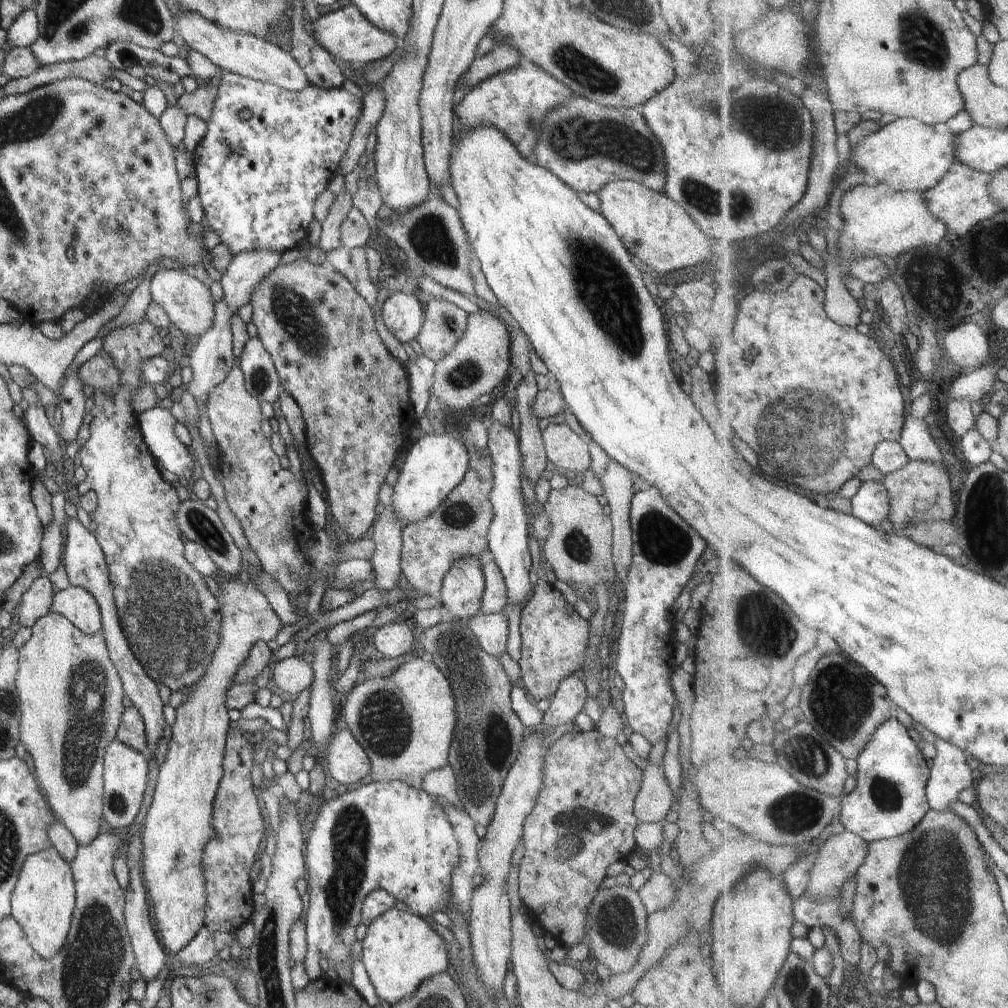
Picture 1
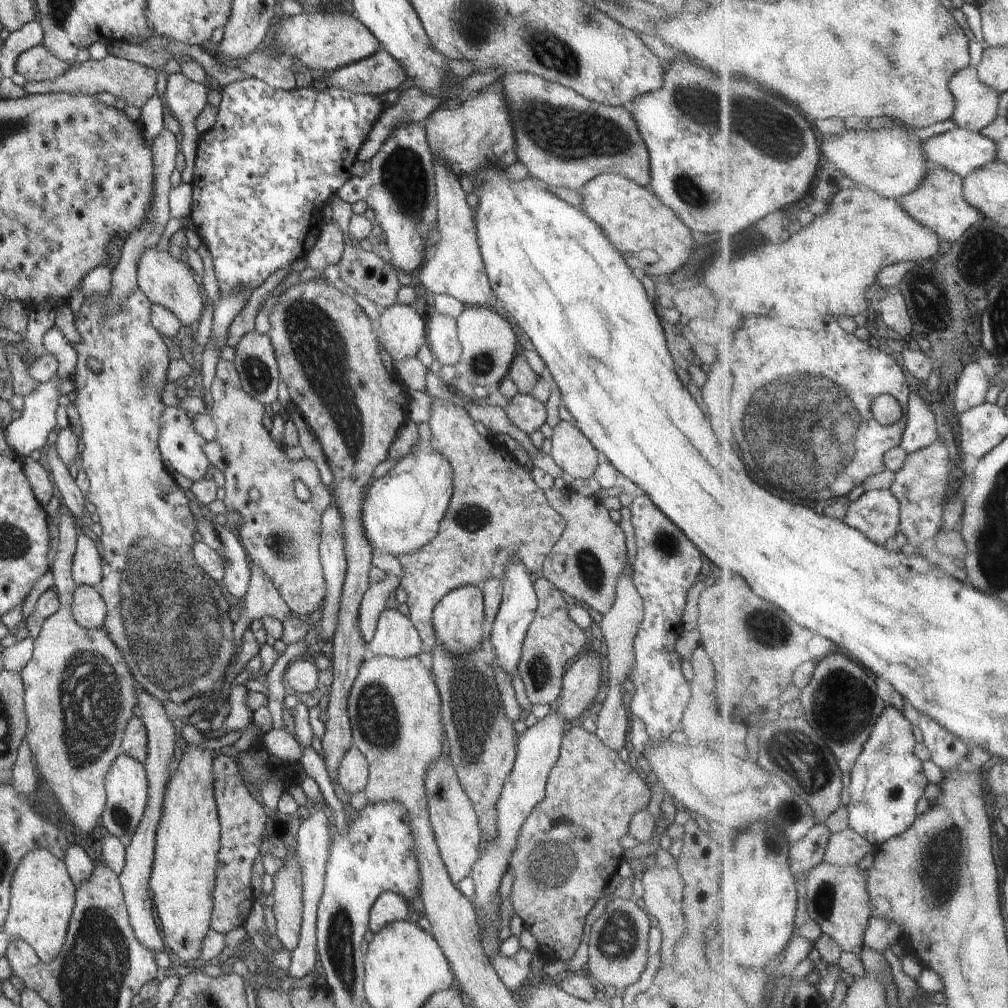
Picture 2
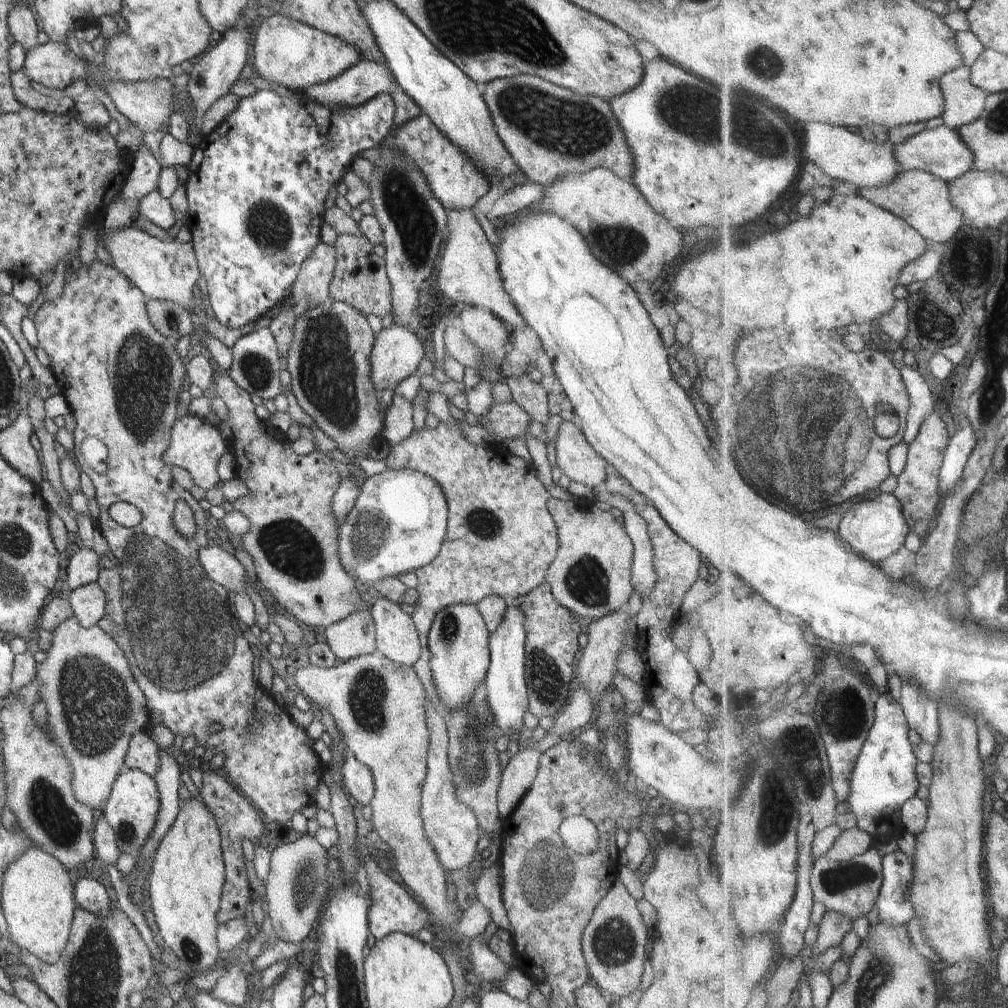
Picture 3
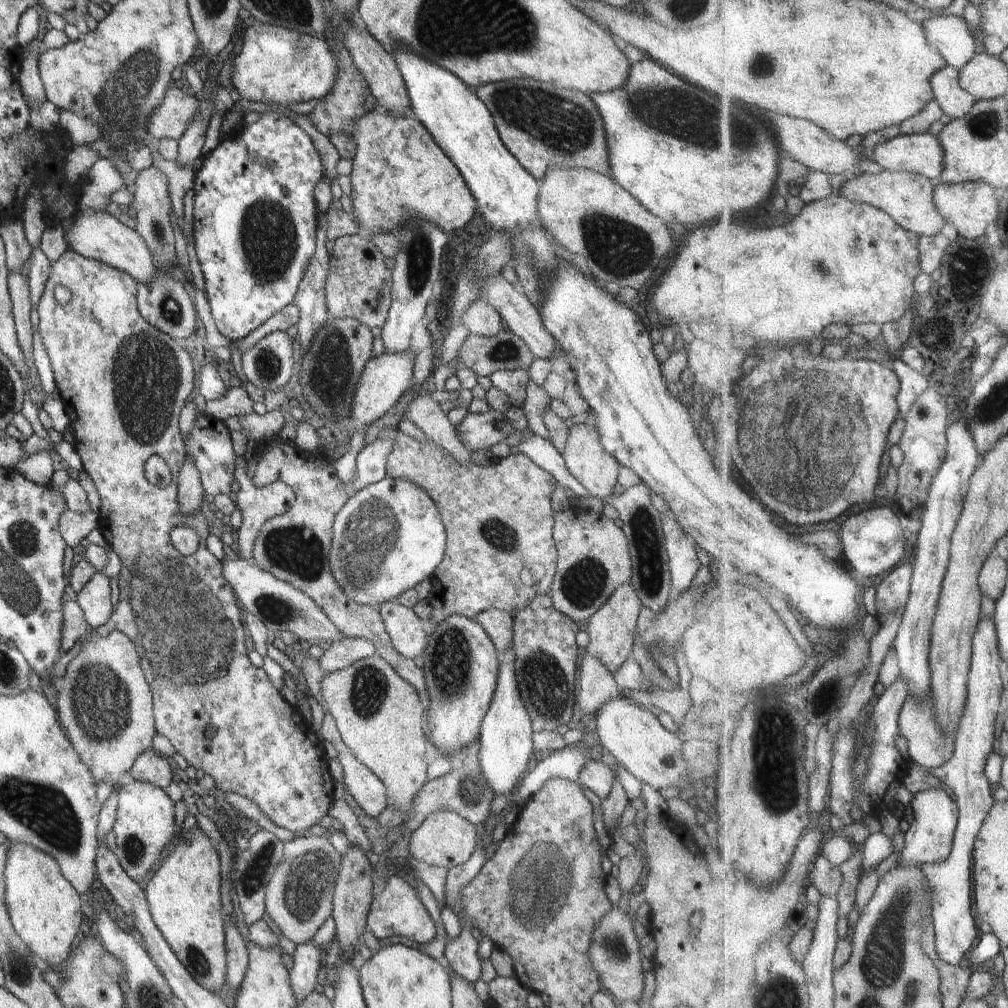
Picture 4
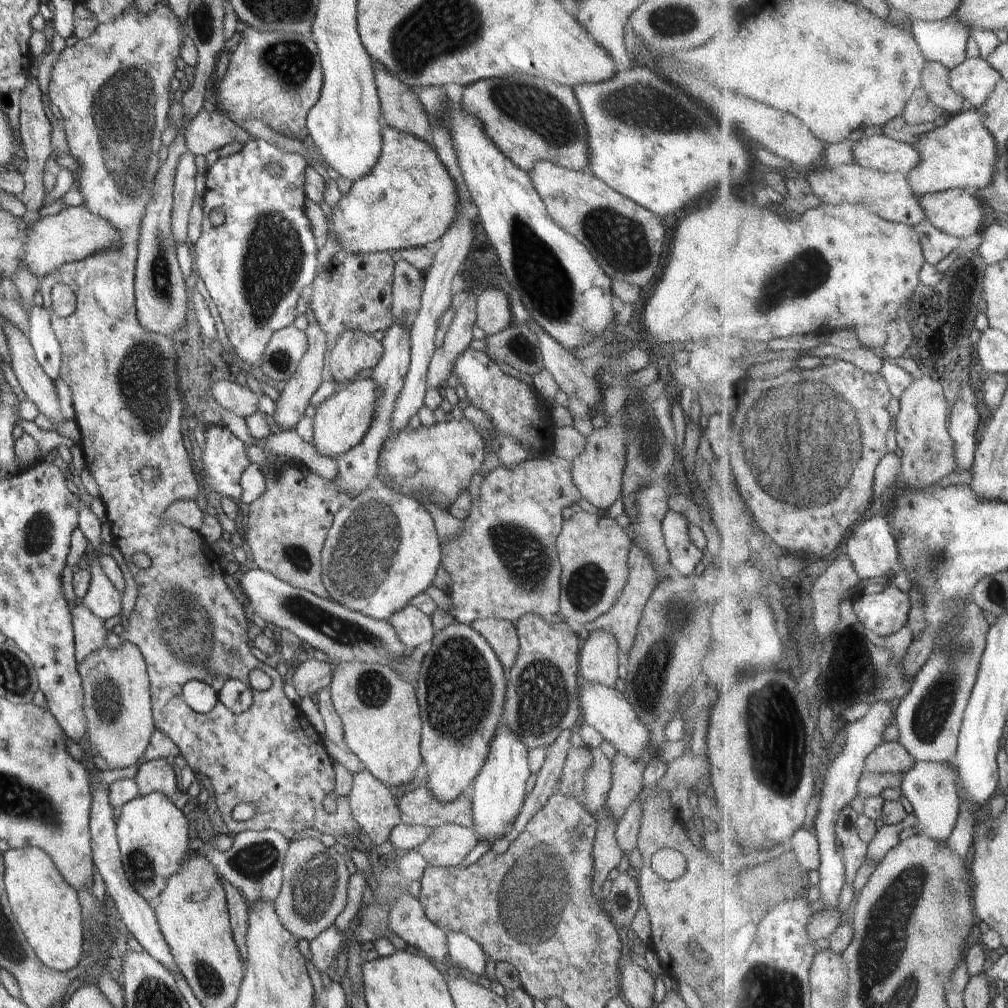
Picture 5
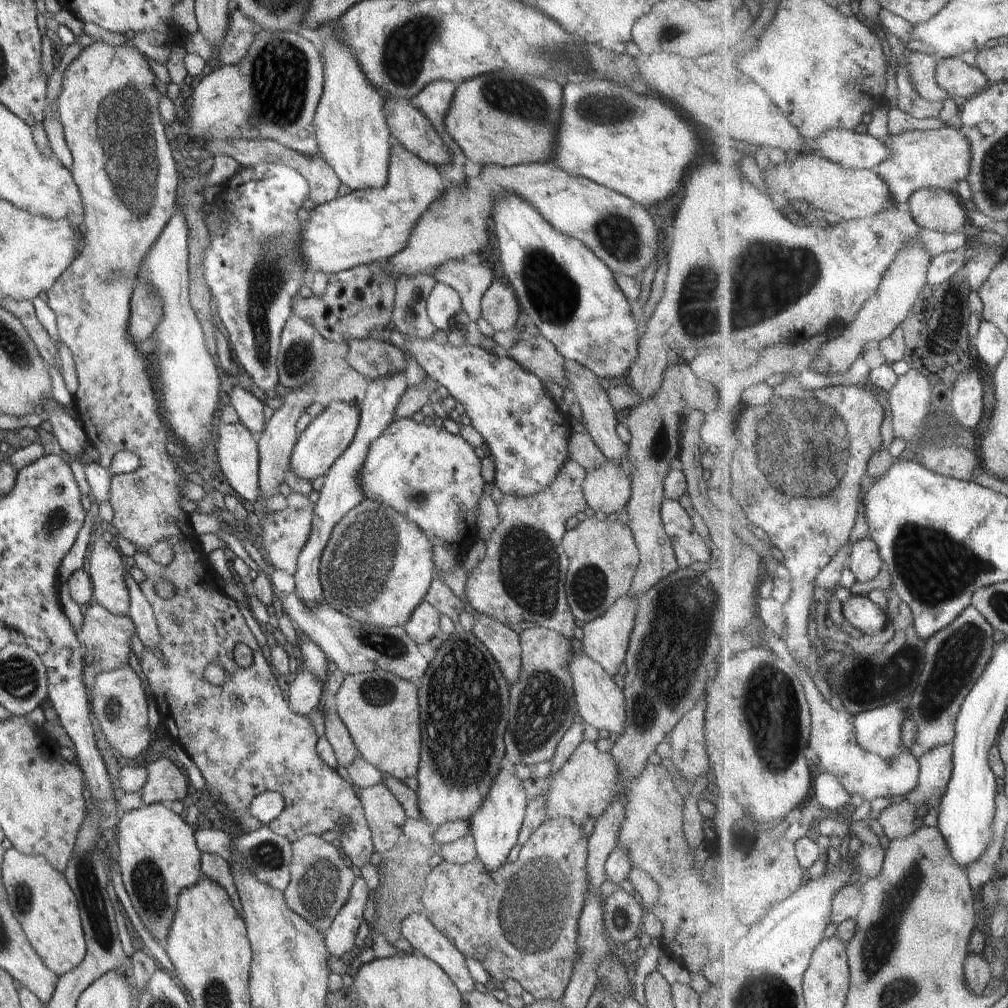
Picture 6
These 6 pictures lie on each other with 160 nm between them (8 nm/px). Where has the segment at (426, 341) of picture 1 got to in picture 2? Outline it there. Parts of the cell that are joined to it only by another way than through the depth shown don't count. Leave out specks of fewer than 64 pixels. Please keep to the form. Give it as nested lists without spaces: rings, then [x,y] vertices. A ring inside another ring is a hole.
[[[436,310],[427,323],[426,338],[430,341],[429,349],[434,359],[442,366],[455,366],[462,355],[456,318]]]

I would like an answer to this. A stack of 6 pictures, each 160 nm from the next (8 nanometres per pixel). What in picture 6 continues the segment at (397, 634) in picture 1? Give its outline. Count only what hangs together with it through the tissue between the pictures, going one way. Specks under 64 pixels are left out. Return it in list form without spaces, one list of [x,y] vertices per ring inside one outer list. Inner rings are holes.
[[[422,601],[413,611],[407,623],[402,626],[406,634],[418,645],[426,644],[441,631],[440,613],[429,602]]]

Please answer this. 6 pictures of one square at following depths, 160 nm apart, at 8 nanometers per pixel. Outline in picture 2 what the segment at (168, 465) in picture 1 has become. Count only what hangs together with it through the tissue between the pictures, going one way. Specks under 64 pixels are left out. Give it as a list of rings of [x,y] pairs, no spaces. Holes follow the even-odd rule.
[[[167,407],[160,416],[158,448],[162,461],[168,462],[182,476],[199,482],[210,463],[204,446],[206,440],[194,430],[192,422],[181,408]]]

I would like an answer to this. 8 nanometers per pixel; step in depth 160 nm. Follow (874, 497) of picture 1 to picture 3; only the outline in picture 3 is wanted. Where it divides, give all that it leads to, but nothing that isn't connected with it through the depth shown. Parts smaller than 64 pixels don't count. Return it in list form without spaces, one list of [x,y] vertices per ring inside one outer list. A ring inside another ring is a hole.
[[[882,493],[875,499],[856,503],[842,518],[839,529],[846,543],[877,565],[906,546],[910,531],[911,526],[905,520],[905,512],[896,493]]]

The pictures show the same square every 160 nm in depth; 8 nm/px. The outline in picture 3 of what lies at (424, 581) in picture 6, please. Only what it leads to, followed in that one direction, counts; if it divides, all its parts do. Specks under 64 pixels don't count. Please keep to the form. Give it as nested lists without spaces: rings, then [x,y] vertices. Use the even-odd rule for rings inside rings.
[[[414,469],[386,470],[379,475],[364,477],[354,508],[339,526],[338,556],[343,569],[362,592],[372,596],[372,584],[388,577],[430,564],[438,555],[447,531],[447,502],[441,487],[429,476]]]

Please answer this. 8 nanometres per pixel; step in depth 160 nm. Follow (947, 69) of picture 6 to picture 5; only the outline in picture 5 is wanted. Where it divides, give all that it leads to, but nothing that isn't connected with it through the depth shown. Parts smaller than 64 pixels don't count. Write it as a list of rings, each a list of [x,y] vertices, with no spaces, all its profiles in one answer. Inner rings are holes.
[[[969,58],[951,70],[953,87],[978,109],[984,108],[1004,78],[987,58]]]

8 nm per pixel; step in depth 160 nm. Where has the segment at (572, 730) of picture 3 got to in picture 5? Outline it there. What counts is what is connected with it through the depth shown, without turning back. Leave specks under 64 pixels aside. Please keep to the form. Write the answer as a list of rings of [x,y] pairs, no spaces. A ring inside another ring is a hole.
[[[598,629],[589,636],[579,651],[579,672],[584,681],[615,687],[619,677],[619,644],[612,631]]]

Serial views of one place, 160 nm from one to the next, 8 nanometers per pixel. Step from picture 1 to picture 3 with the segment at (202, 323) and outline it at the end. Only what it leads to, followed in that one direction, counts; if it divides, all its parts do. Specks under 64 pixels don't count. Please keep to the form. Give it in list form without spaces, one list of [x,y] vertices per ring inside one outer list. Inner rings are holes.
[[[132,226],[108,231],[103,236],[103,242],[103,247],[110,253],[111,265],[126,276],[146,297],[169,300],[188,310],[193,307],[194,292],[192,290],[201,272],[192,242],[163,241]]]

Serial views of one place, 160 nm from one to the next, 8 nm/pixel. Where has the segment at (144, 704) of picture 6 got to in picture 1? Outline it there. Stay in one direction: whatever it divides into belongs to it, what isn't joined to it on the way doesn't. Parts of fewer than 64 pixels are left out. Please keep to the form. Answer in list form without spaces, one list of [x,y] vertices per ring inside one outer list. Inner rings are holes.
[[[50,612],[43,616],[31,628],[32,636],[30,640],[19,650],[19,667],[16,675],[16,688],[18,698],[20,699],[21,721],[20,738],[25,750],[34,760],[34,770],[36,770],[37,783],[42,793],[47,799],[49,807],[56,814],[56,818],[68,828],[72,836],[77,840],[79,846],[91,844],[98,836],[100,825],[103,821],[103,758],[108,745],[116,738],[117,730],[121,721],[121,714],[124,712],[124,689],[118,674],[117,668],[113,665],[105,643],[105,636],[102,632],[95,635],[87,635],[85,632],[78,630],[76,626],[61,614]]]

